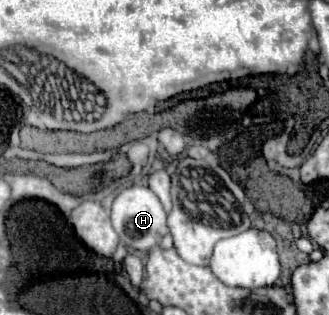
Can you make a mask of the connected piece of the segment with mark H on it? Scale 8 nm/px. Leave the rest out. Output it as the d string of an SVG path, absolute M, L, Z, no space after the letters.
M129 186L121 190L111 206L111 224L123 244L131 246L139 252L149 252L153 246L161 242L161 238L169 232L167 228L167 214L159 202L159 198L147 186Z

